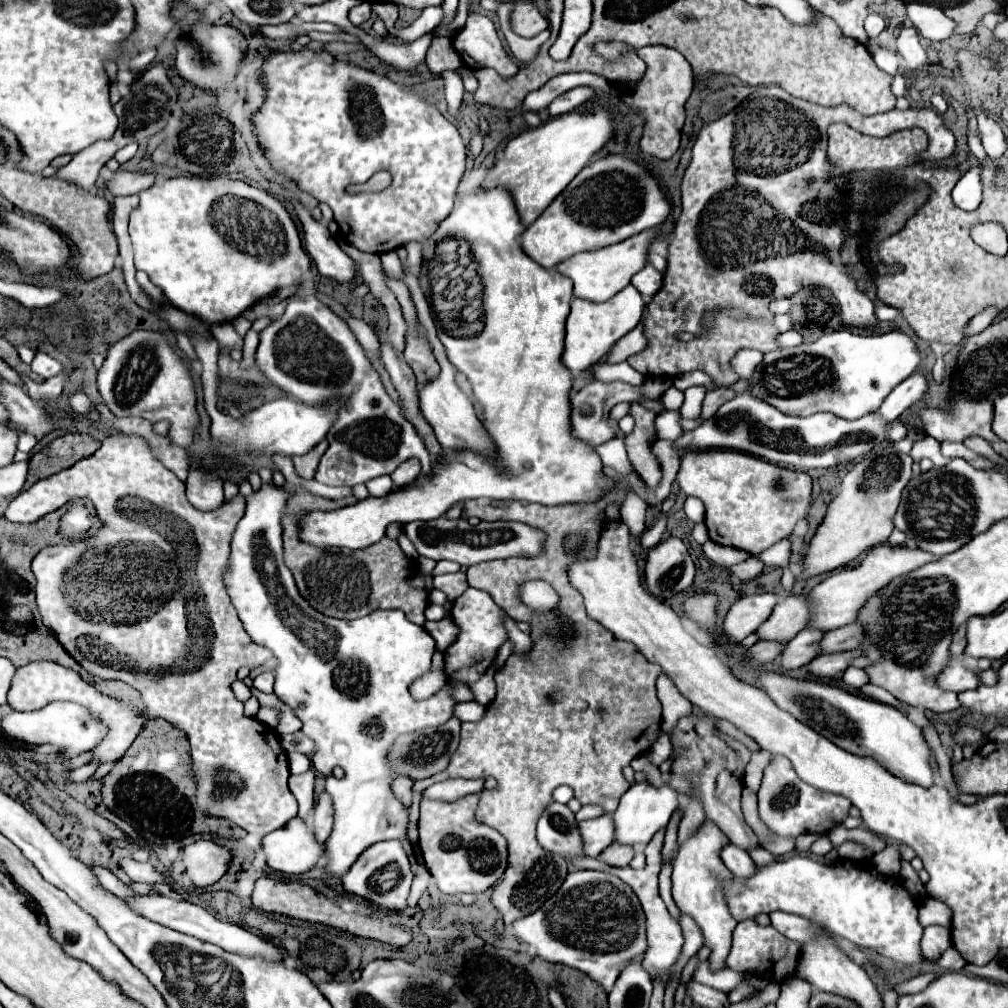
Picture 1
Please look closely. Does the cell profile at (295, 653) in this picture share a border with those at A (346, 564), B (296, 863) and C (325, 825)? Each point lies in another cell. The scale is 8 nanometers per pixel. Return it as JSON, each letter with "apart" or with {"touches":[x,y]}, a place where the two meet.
{"A":{"touches":[307,601]},"B":{"touches":[322,852]},"C":{"touches":[332,815]}}

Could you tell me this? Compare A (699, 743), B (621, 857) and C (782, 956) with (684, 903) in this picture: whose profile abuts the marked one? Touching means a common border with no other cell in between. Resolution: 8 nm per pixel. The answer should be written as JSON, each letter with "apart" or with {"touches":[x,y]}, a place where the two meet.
{"A":{"touches":[719,829]},"B":"apart","C":{"touches":[730,945]}}

